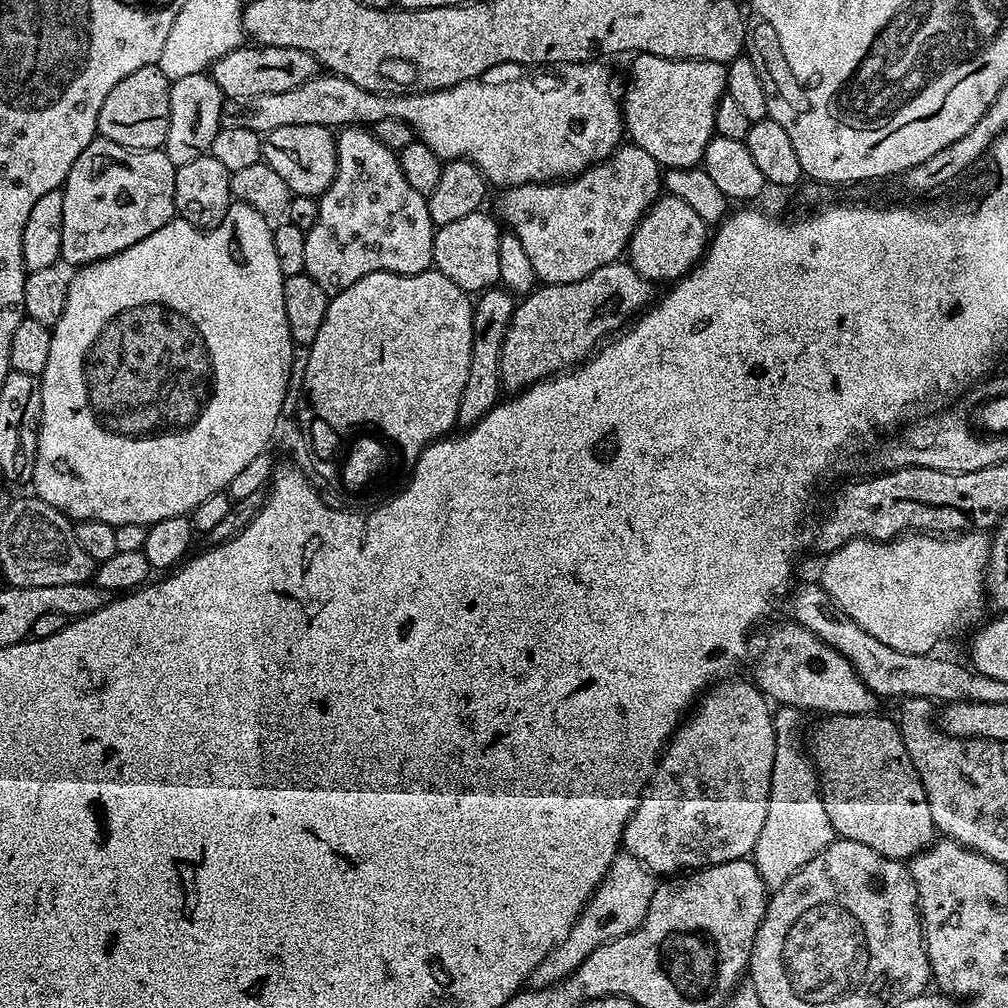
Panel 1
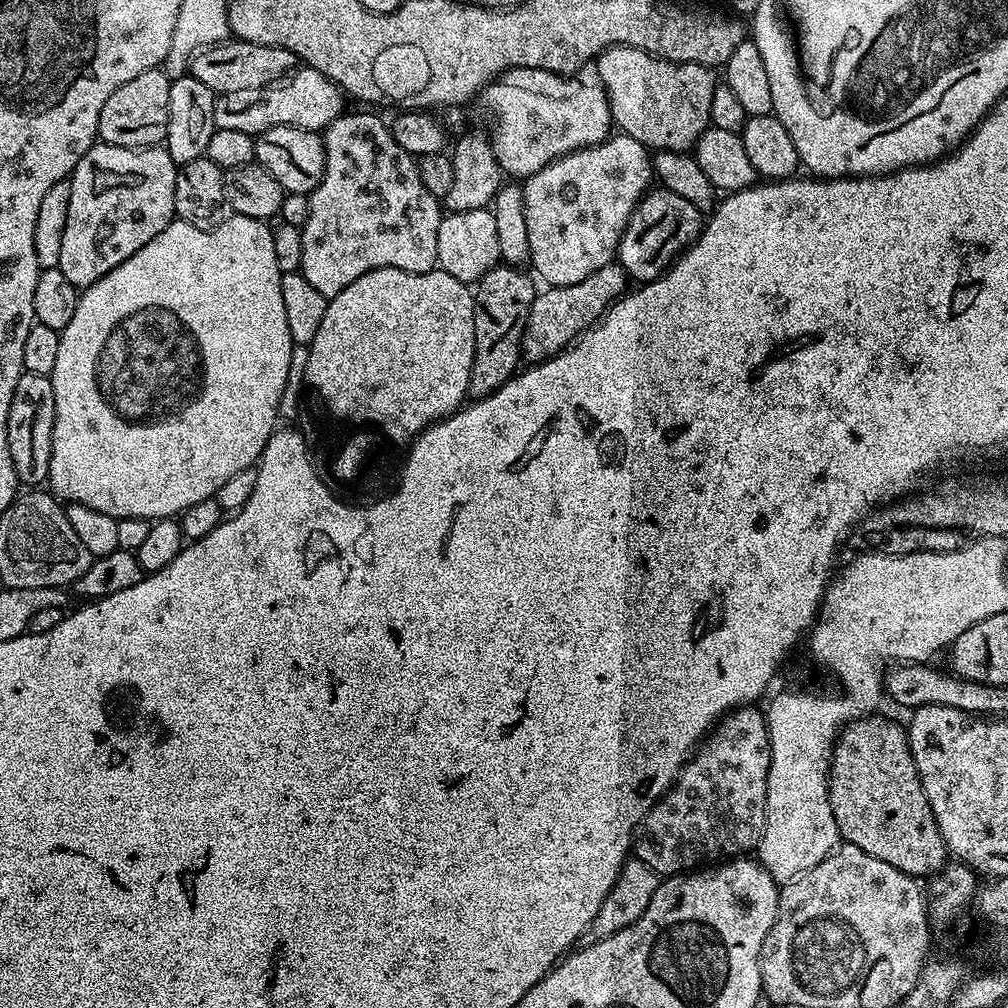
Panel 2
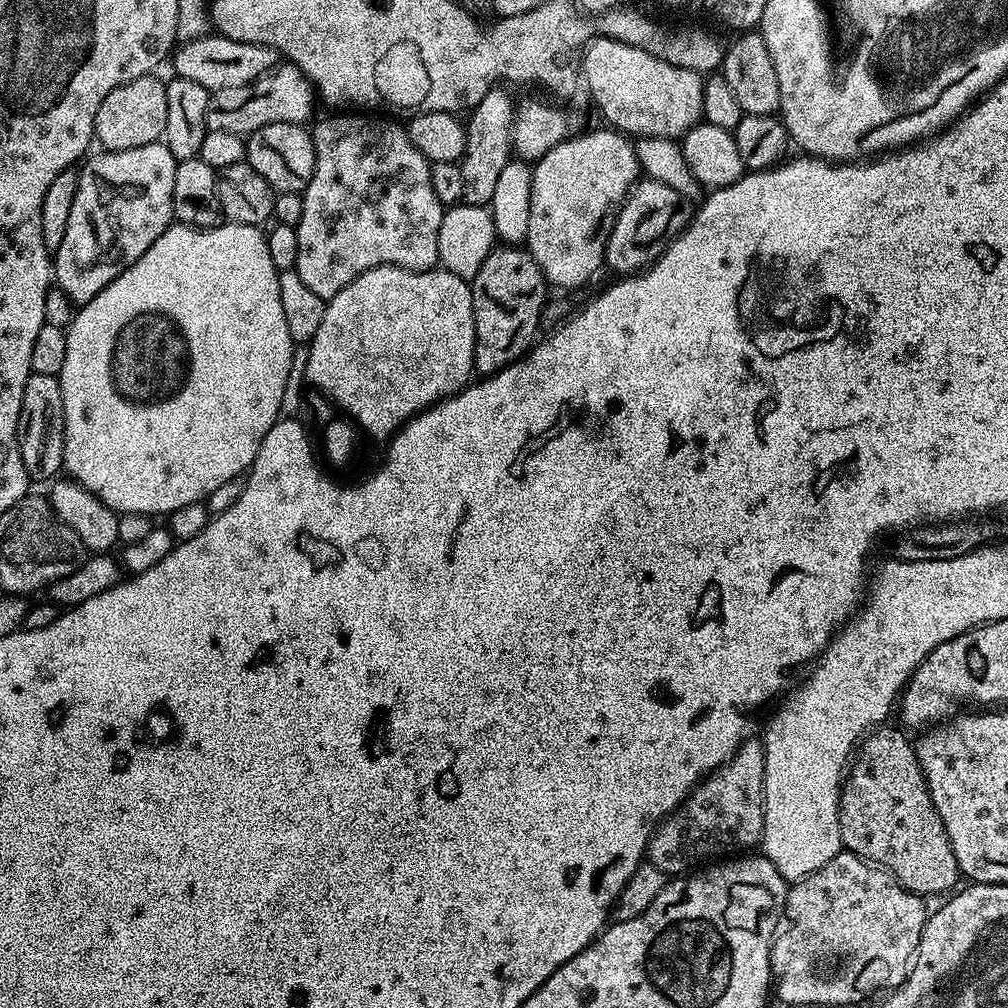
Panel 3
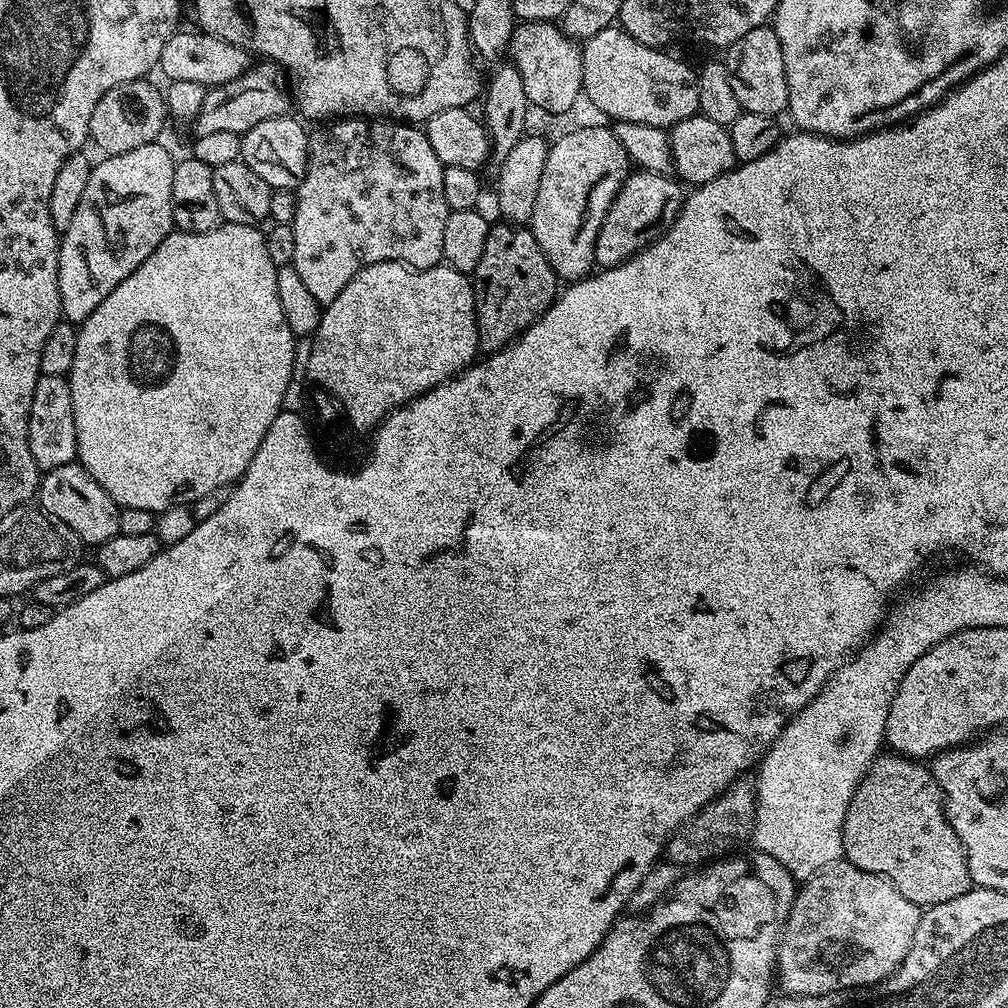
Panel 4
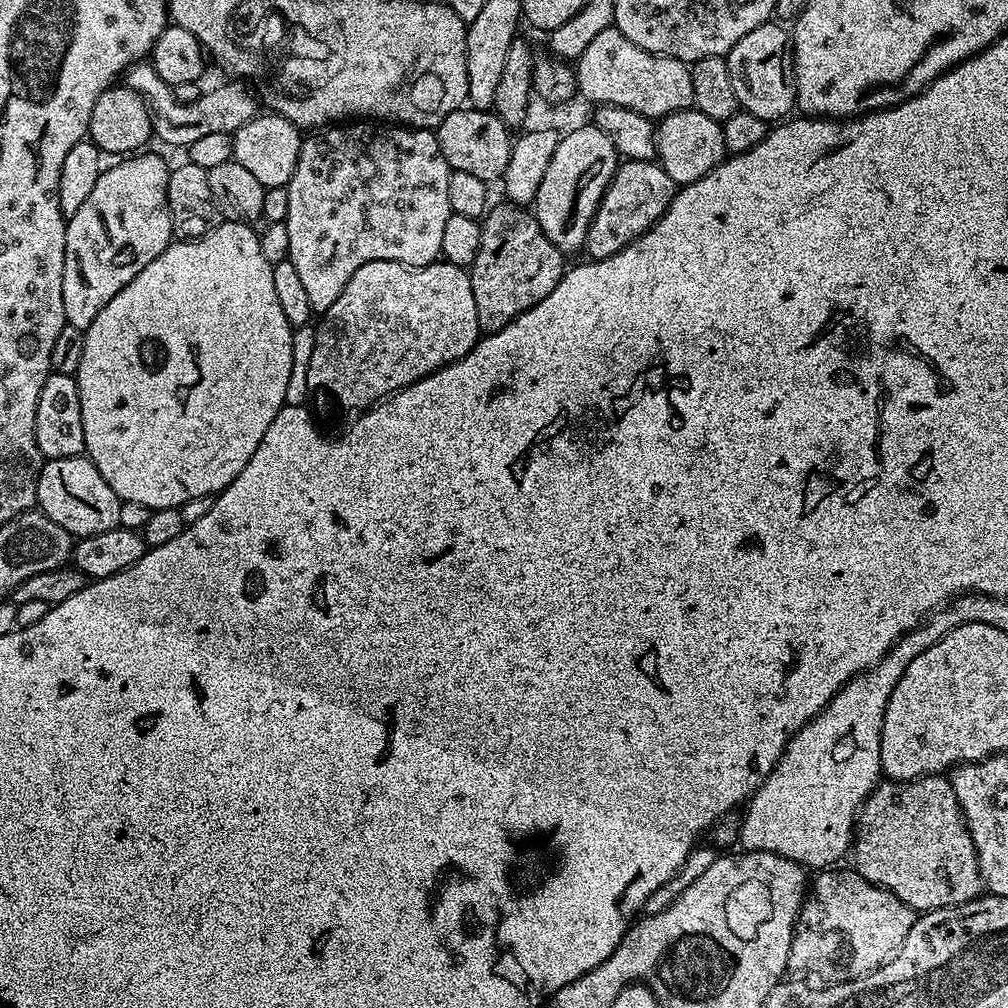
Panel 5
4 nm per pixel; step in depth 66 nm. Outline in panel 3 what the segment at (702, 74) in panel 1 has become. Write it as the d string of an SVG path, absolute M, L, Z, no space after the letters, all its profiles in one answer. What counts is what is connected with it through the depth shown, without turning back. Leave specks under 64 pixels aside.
M609 36L593 39L582 52L582 80L588 83L588 92L596 103L596 108L605 116L607 123L615 131L632 138L649 136L676 140L682 138L698 123L701 123L702 94L705 77L694 70L686 70L642 50L638 46L611 40Z

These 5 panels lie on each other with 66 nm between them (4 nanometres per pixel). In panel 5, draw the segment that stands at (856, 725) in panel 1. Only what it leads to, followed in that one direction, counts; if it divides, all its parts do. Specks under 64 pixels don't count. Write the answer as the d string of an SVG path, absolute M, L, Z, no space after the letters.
M947 775L922 776L903 782L881 782L868 795L860 808L854 825L854 871L871 884L877 884L906 902L917 913L933 912L939 908L952 908L975 900L982 892L980 867L974 842L964 825L960 803Z

